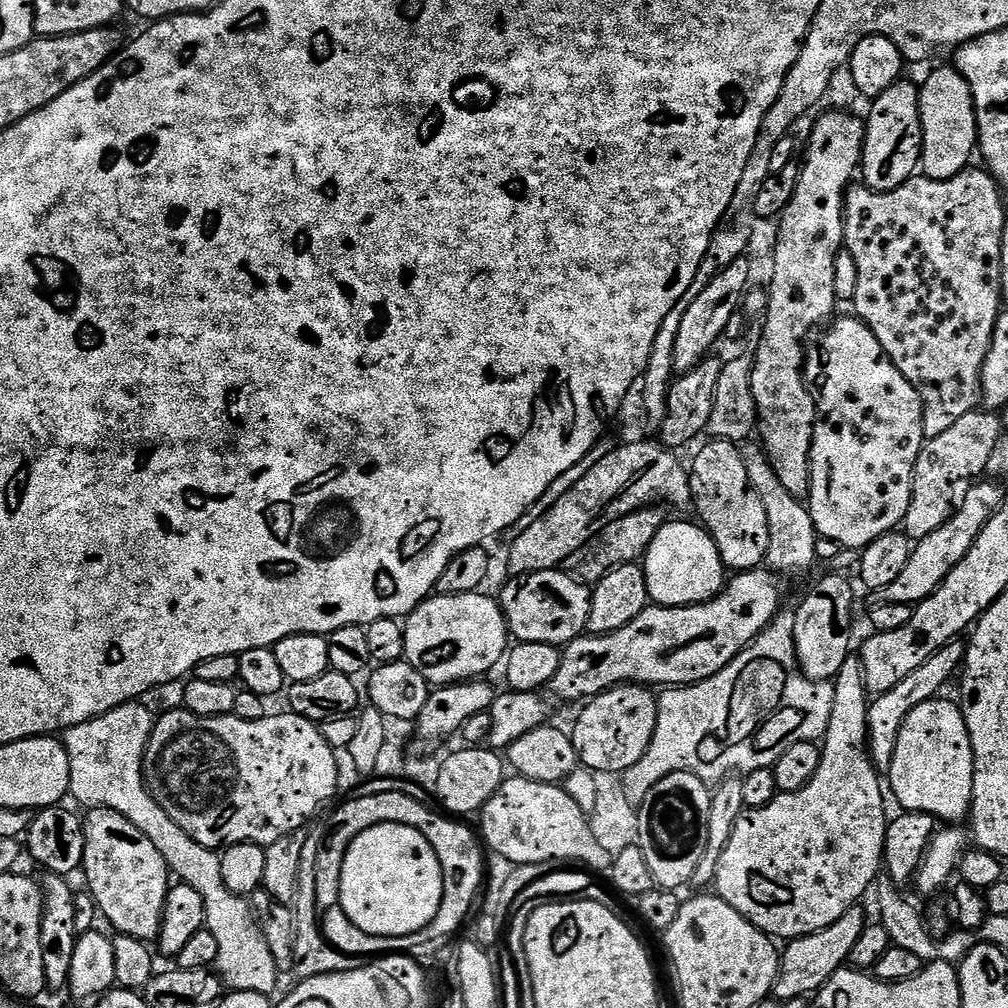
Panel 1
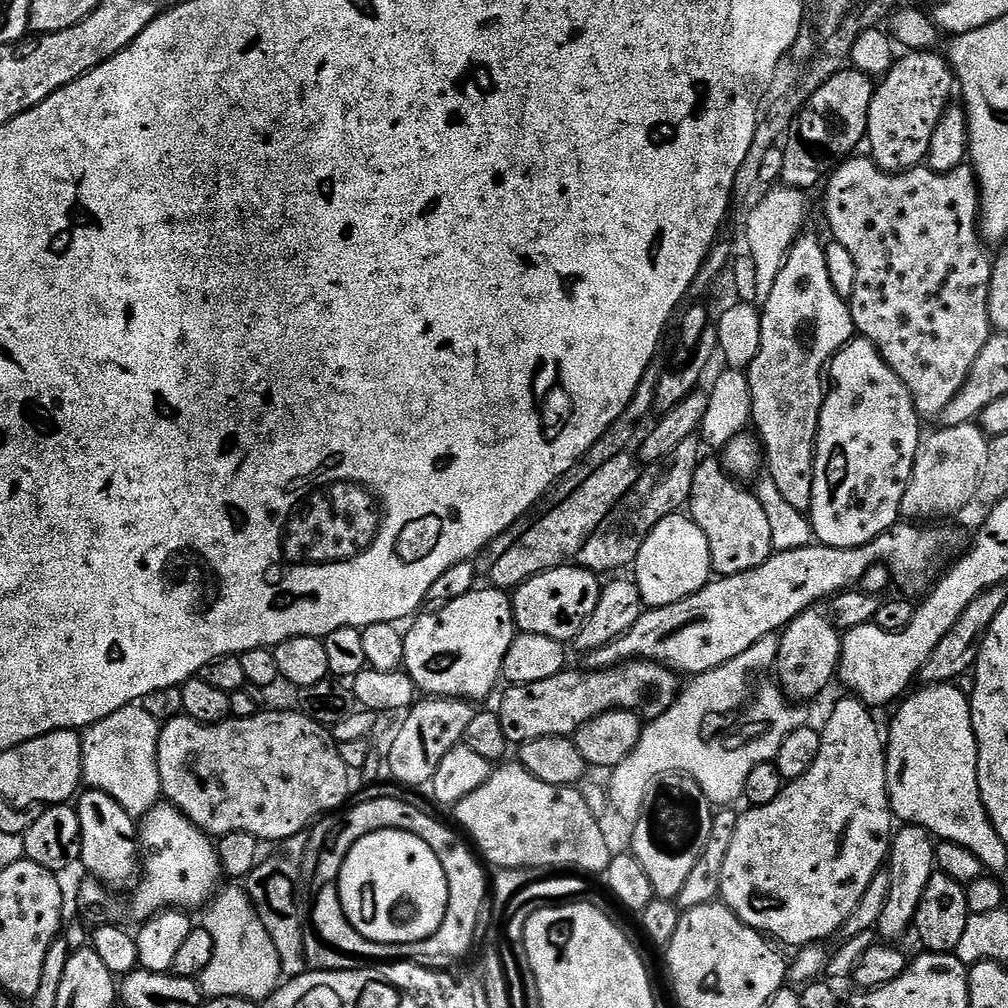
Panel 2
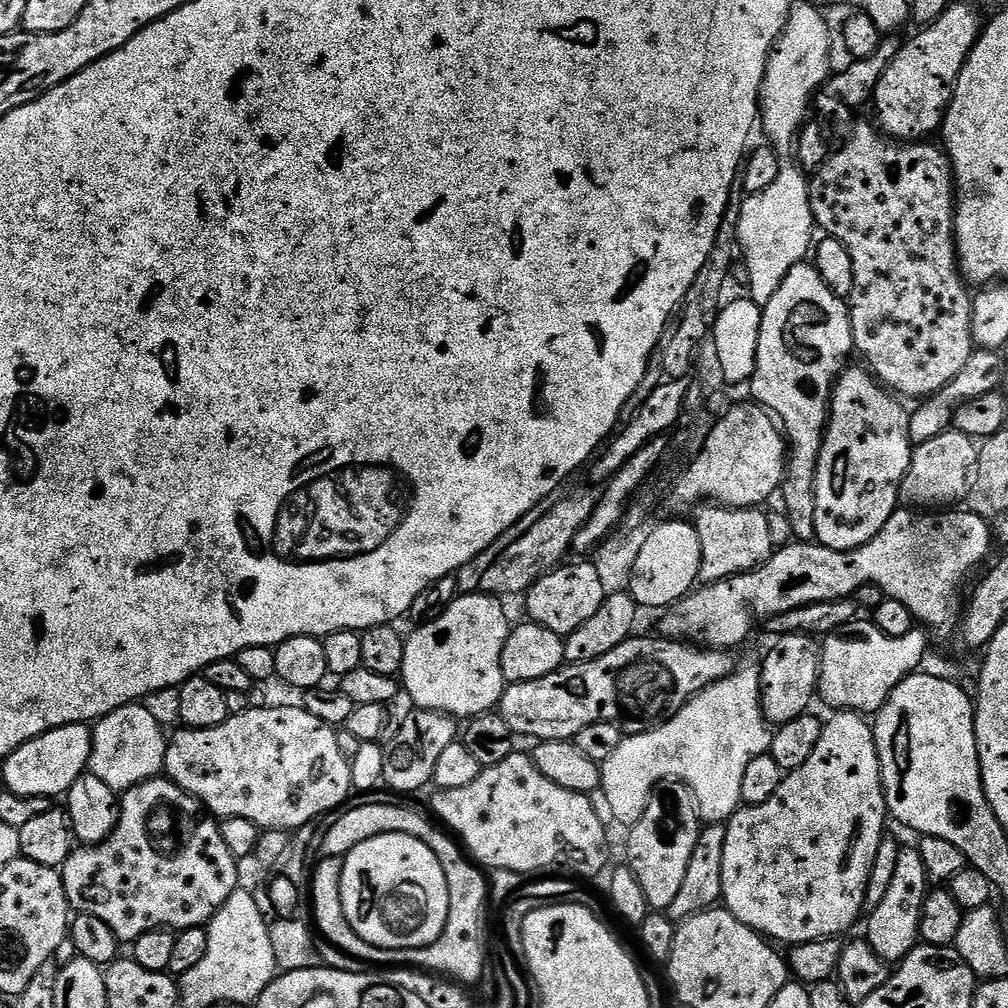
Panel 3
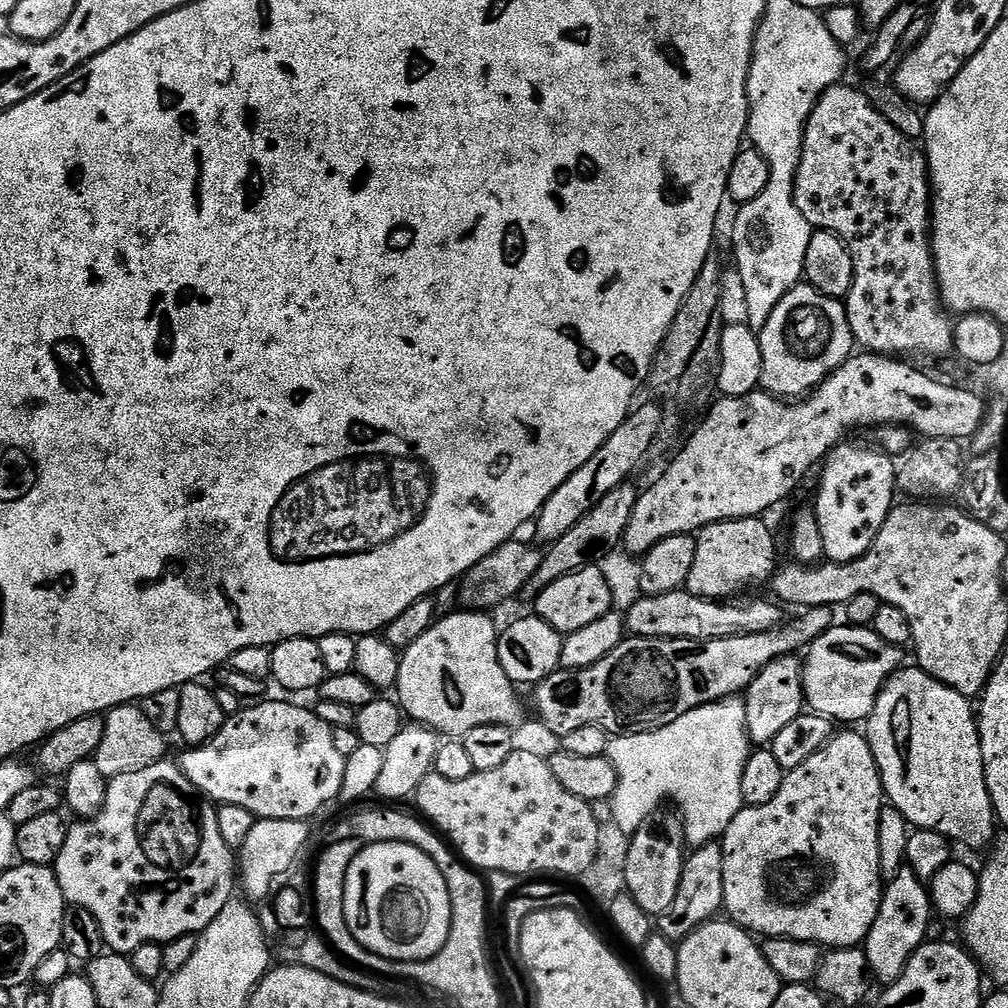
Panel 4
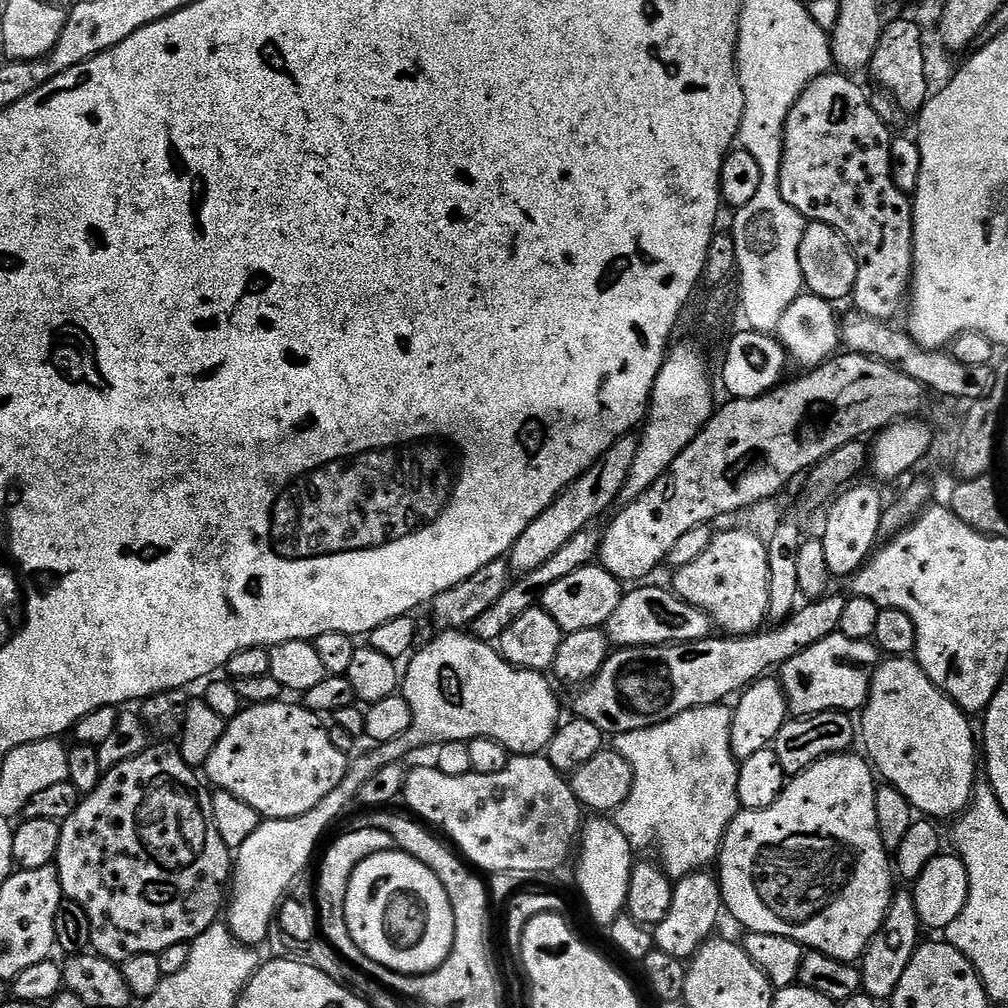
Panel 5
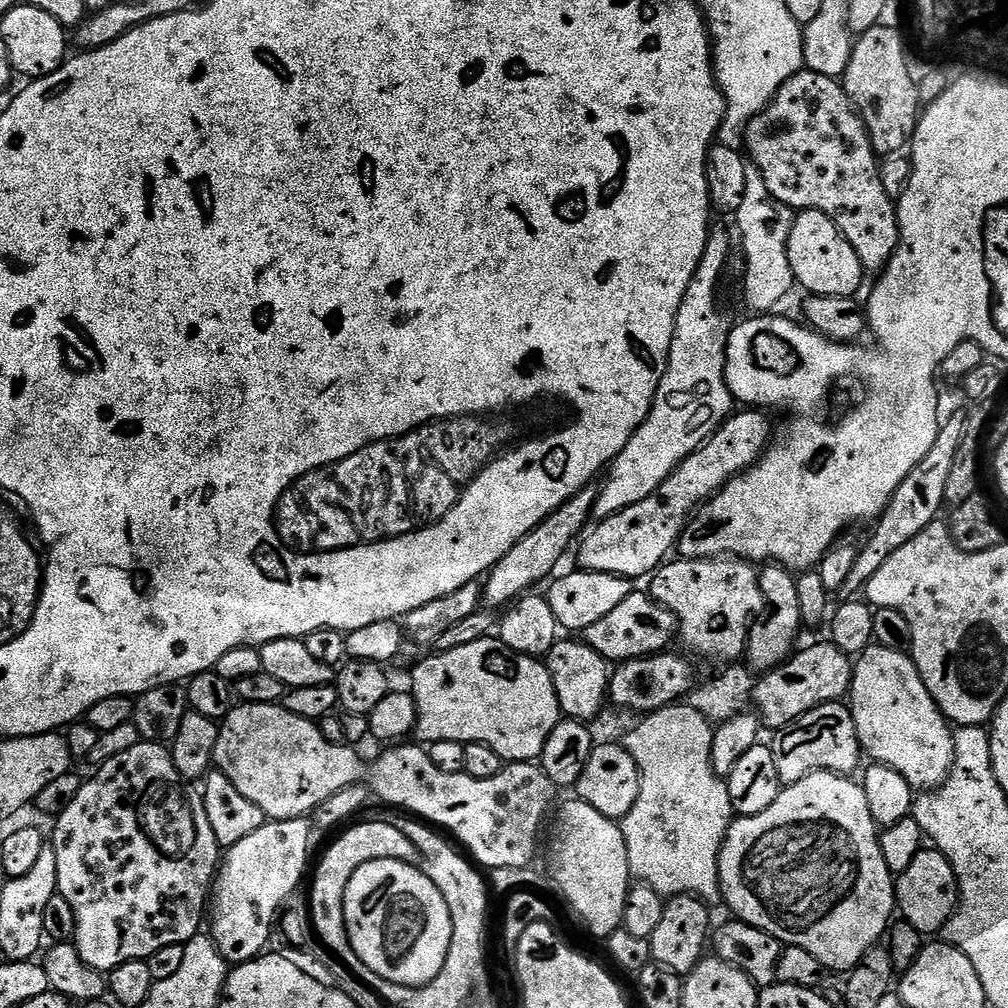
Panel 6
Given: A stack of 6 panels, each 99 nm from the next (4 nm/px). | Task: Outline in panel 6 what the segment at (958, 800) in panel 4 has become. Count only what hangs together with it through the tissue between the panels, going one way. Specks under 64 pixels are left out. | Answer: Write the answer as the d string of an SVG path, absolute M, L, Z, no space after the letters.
M873 642L859 653L852 669L850 707L863 755L869 761L898 770L898 774L902 774L902 778L910 782L913 790L935 790L948 779L952 764L956 761L954 728L940 713L934 698L930 698L930 690L926 690L908 652L890 650Z

